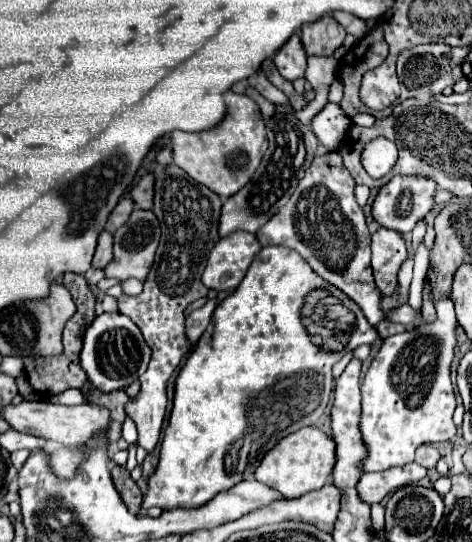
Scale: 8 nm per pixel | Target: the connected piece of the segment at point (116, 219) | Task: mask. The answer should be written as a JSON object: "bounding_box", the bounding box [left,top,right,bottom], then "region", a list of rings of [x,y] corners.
{"bounding_box":[106,197,134,233],"region":[[[122,197],[120,203],[116,205],[116,209],[110,213],[108,221],[106,221],[106,231],[108,233],[116,233],[130,217],[130,213],[134,211],[134,203],[130,197]]]}

